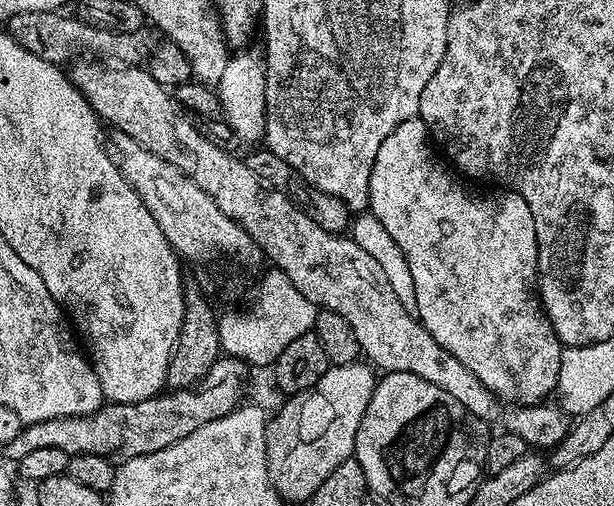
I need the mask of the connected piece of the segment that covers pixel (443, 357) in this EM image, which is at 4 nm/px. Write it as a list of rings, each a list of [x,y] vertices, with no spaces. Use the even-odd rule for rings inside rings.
[[[78,57],[68,67],[71,83],[86,98],[88,105],[98,114],[99,120],[106,125],[111,123],[109,126],[113,130],[132,137],[132,141],[144,145],[148,153],[164,157],[168,165],[176,165],[180,173],[196,181],[196,185],[200,185],[200,189],[204,189],[204,193],[208,193],[208,197],[212,197],[212,201],[220,205],[220,213],[228,213],[228,217],[235,219],[246,230],[248,237],[252,237],[263,256],[267,260],[271,259],[273,266],[282,271],[284,277],[288,277],[288,281],[292,281],[292,285],[296,285],[296,289],[304,293],[304,297],[308,297],[308,301],[312,301],[321,310],[340,313],[340,317],[344,317],[344,321],[352,325],[359,352],[379,372],[416,373],[416,377],[432,381],[436,389],[444,389],[444,393],[456,397],[456,401],[460,401],[460,405],[464,405],[464,409],[482,420],[483,424],[491,425],[490,423],[498,419],[497,426],[501,430],[524,437],[527,448],[552,449],[560,441],[564,441],[572,426],[572,419],[561,407],[550,401],[531,405],[503,405],[499,402],[470,369],[460,365],[460,361],[456,361],[456,357],[452,357],[452,353],[448,353],[448,349],[444,349],[444,345],[440,345],[436,337],[432,337],[432,333],[428,333],[428,329],[424,329],[424,325],[404,309],[404,305],[400,305],[392,285],[388,285],[388,276],[384,274],[384,269],[380,269],[372,256],[364,253],[360,245],[356,245],[354,238],[324,229],[319,223],[312,221],[312,217],[308,217],[305,209],[291,196],[263,183],[260,176],[248,169],[245,158],[237,159],[236,156],[229,155],[225,146],[219,145],[211,136],[199,130],[195,120],[183,110],[177,98],[172,97],[171,92],[160,85],[160,81],[153,79],[145,66],[109,65],[109,62],[98,57]]]

